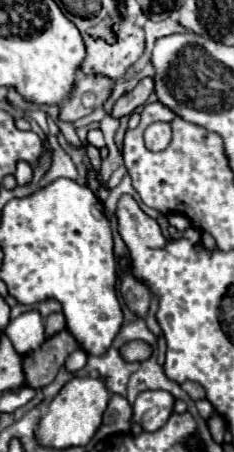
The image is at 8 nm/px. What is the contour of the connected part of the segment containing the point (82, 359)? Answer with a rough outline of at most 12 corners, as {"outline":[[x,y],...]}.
{"outline":[[79,348],[69,355],[64,366],[75,373],[86,365],[87,353]]}

